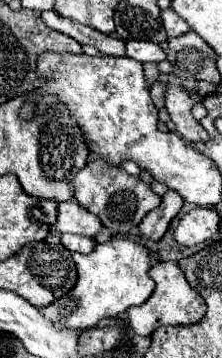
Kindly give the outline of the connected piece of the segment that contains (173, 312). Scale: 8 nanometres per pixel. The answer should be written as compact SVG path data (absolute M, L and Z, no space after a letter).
M167 261L167 263L157 263L151 267L149 275L155 281L155 291L151 293L151 297L139 305L133 307L133 311L127 311L127 321L129 327L137 333L137 335L151 335L157 327L163 325L191 325L203 319L205 315L205 301L201 299L201 295L187 283L183 271L177 267L177 263Z

